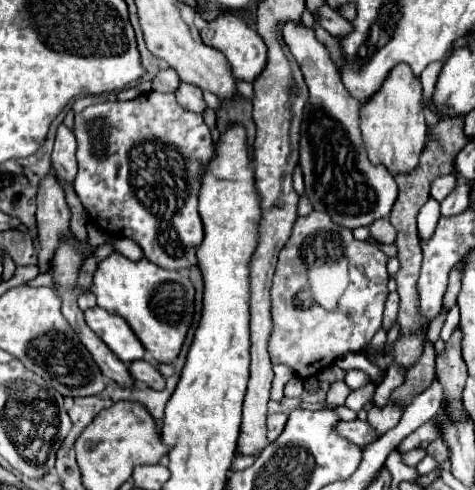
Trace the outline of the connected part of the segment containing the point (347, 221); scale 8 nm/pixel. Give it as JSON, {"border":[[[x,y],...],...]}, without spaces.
{"border":[[[286,21],[282,27],[282,39],[296,61],[306,61],[302,73],[310,97],[302,113],[300,167],[308,199],[316,211],[328,213],[334,223],[350,229],[360,227],[360,223],[368,225],[376,219],[388,217],[390,207],[394,205],[394,195],[398,195],[396,181],[384,167],[374,167],[368,161],[360,133],[360,103],[344,87],[326,45],[320,43],[314,29],[304,27],[302,21]]]}

